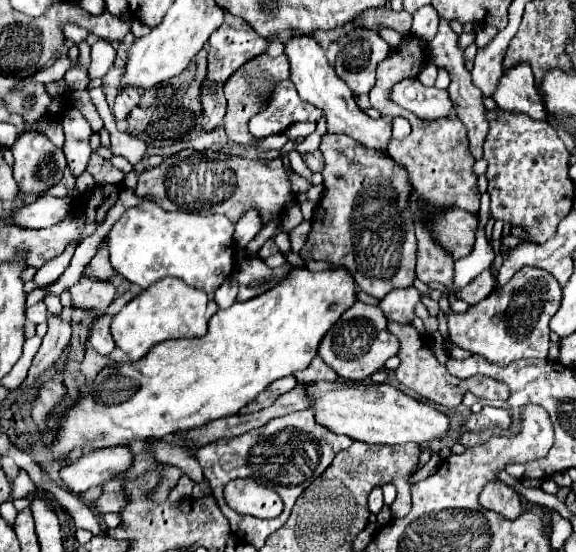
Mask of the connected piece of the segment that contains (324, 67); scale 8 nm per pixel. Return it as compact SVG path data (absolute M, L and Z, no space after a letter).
M300 32L294 34L294 38L286 44L286 56L290 60L290 80L294 82L298 94L302 100L314 104L316 108L320 108L326 114L326 126L328 132L334 134L346 134L350 138L354 138L356 142L364 144L366 148L374 148L374 150L386 150L388 140L392 136L392 126L390 122L386 122L384 118L380 120L372 120L368 118L356 104L352 90L344 84L344 80L340 80L334 72L334 68L328 64L324 50L318 46L318 42L310 36L300 36Z

